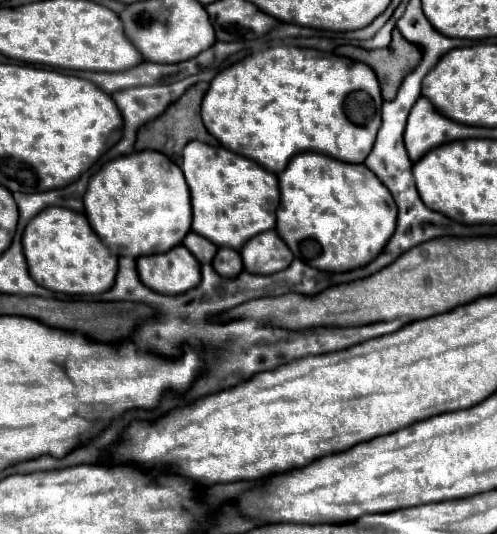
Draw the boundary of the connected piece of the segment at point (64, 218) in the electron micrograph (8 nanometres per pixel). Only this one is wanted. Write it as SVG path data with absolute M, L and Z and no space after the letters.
M44 208L26 226L22 246L28 272L42 288L70 296L92 296L114 286L118 258L108 252L106 244L102 244L102 240L90 228L84 214L70 212L68 208Z

